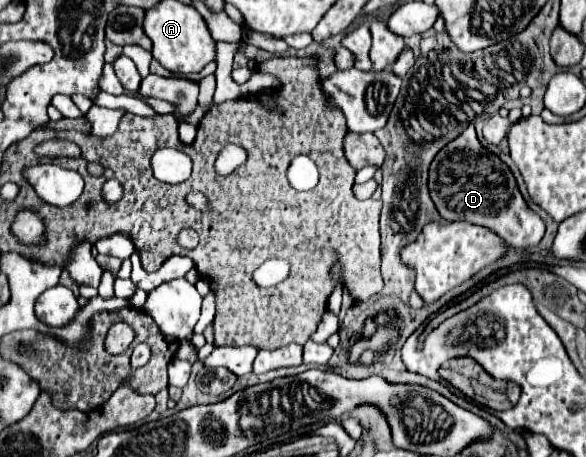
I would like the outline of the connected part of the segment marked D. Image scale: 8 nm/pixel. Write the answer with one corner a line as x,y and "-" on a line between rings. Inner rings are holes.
473,125
443,147
433,159
429,191
443,219
469,221
473,225
487,227
511,247
535,247
545,235
545,221
527,207
511,169
479,143

